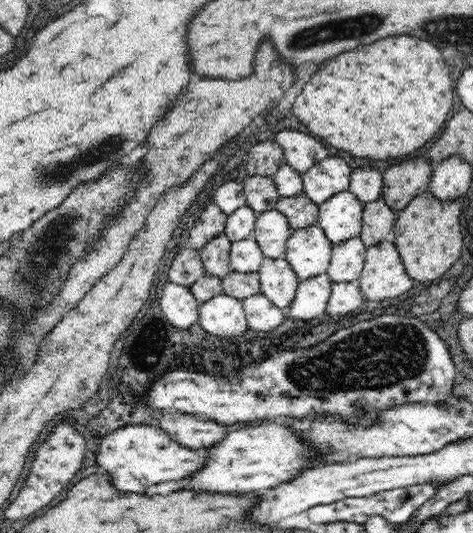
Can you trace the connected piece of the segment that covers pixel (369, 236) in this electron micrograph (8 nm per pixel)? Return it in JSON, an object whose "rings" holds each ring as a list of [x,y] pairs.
{"rings":[[[383,198],[364,204],[360,236],[362,242],[368,247],[379,241],[391,240],[396,217],[396,212]]]}

